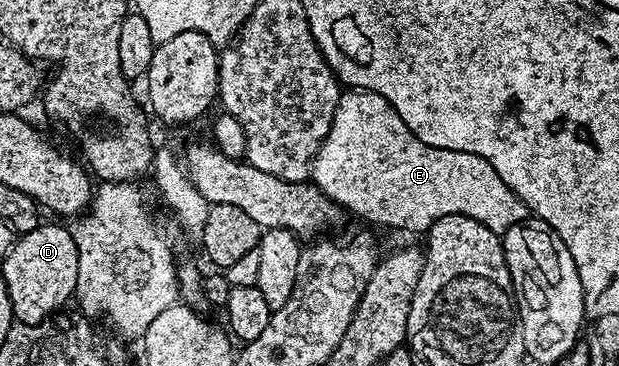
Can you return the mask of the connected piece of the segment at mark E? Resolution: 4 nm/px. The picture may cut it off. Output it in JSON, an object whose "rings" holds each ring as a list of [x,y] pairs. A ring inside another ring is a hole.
{"rings":[[[348,90],[343,93],[334,110],[334,122],[330,134],[322,142],[318,154],[312,160],[311,183],[339,204],[341,209],[353,212],[372,224],[381,224],[384,228],[401,228],[404,232],[427,233],[438,218],[446,214],[462,214],[482,222],[494,233],[502,234],[510,226],[529,219],[528,208],[520,201],[518,194],[498,178],[498,170],[478,154],[466,154],[462,150],[442,150],[422,142],[402,122],[398,110],[382,98],[363,90]]]}

